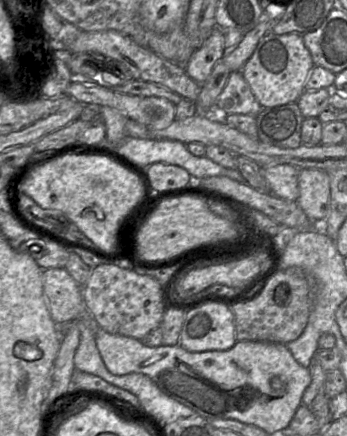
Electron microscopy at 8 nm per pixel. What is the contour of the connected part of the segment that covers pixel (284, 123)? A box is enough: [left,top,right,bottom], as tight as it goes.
[256,102,304,148]

